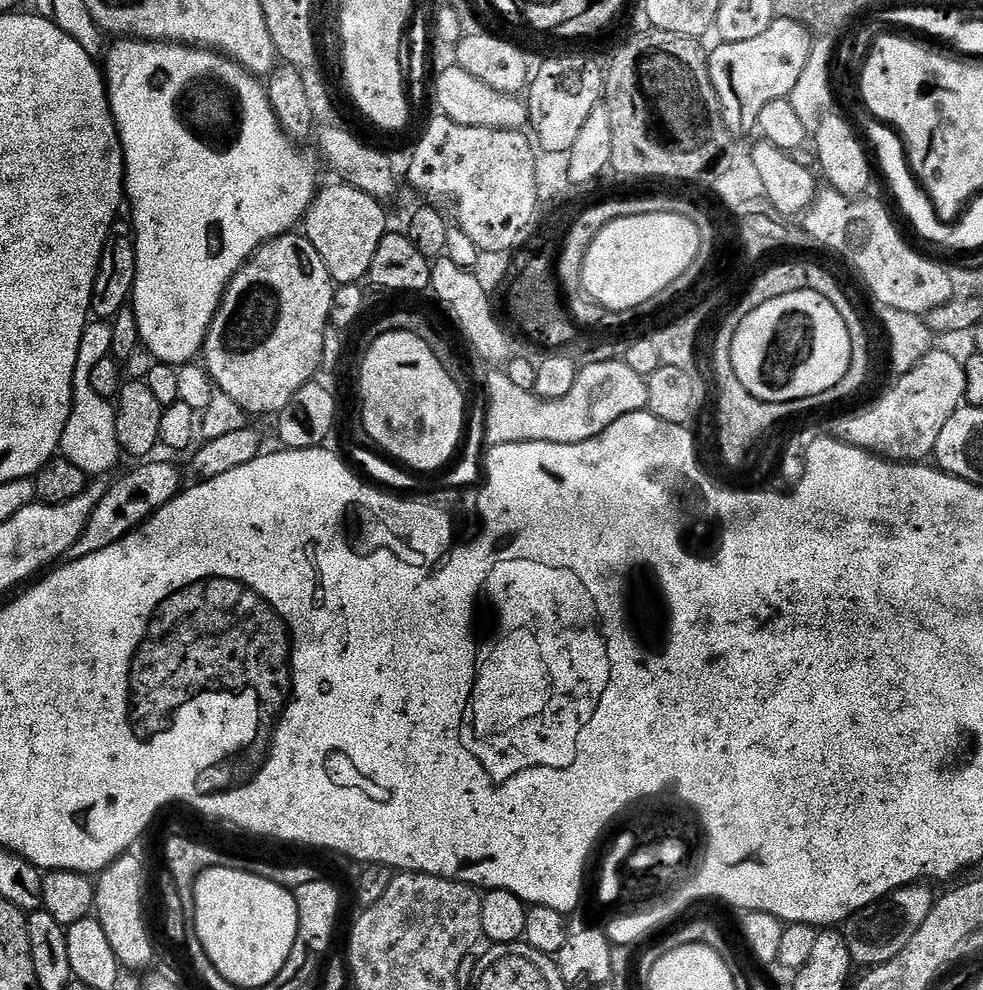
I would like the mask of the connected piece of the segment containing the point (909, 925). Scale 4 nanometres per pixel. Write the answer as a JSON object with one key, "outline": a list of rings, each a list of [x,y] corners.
{"outline":[[[924,882],[908,884],[905,888],[895,888],[888,896],[883,896],[878,902],[858,910],[849,920],[844,921],[842,931],[846,938],[846,950],[850,950],[853,965],[860,967],[861,964],[861,969],[871,970],[877,968],[879,964],[885,964],[898,958],[898,954],[902,954],[902,950],[910,946],[910,938],[914,938],[914,934],[922,930],[922,922],[930,918],[930,910],[936,905],[938,899],[937,893],[932,893],[928,888],[931,887]]]}

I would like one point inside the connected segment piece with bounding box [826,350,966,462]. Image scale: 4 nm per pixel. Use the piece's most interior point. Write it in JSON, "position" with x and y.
{"position":[903,426]}

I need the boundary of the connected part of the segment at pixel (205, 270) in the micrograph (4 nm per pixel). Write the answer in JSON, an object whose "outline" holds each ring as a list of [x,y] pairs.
{"outline":[[[120,38],[116,44],[107,49],[106,83],[108,101],[118,126],[120,141],[124,147],[124,191],[127,207],[132,207],[130,223],[136,233],[136,281],[132,287],[130,307],[138,318],[138,334],[143,347],[154,354],[161,364],[181,366],[199,357],[204,351],[204,339],[208,333],[210,322],[216,316],[220,300],[228,289],[228,283],[238,274],[238,270],[258,249],[275,236],[287,236],[292,228],[301,223],[304,213],[312,204],[318,191],[316,184],[315,155],[307,156],[302,149],[296,148],[297,141],[284,132],[270,106],[267,87],[251,72],[245,70],[237,60],[232,60],[219,50],[173,44],[171,42],[153,42],[150,40],[134,40]]]}

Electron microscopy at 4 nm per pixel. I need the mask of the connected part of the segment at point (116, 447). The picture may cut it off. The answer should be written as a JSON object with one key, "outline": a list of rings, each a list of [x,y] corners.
{"outline":[[[99,318],[93,319],[82,334],[82,342],[78,350],[76,377],[72,383],[72,409],[66,422],[66,430],[62,430],[59,455],[65,460],[74,462],[78,470],[82,470],[89,478],[104,478],[108,471],[122,459],[118,434],[116,433],[116,410],[113,401],[102,398],[94,386],[90,386],[90,373],[94,365],[102,362],[102,358],[112,351],[112,326]]]}

